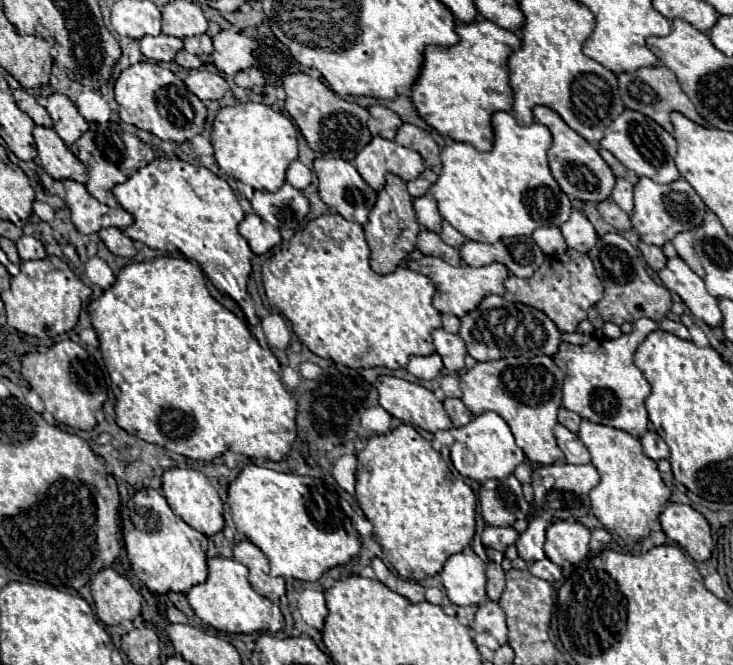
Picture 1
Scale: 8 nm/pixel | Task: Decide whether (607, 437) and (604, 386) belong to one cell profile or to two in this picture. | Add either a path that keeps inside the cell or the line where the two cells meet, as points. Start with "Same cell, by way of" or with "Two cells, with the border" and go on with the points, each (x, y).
Two cells, with the border (583, 419), (590, 420), (590, 422), (595, 422), (596, 424), (617, 428), (618, 430), (624, 430), (624, 432), (628, 432), (634, 438), (640, 439)

